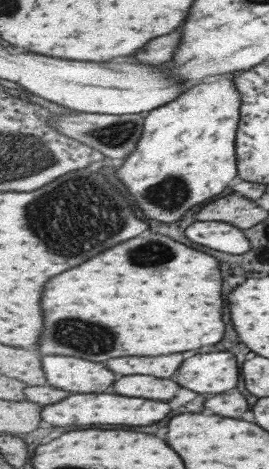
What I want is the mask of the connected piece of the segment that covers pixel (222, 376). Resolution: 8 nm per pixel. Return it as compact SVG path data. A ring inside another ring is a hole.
M228 351L200 353L184 361L176 381L196 393L226 393L240 383L240 365Z

